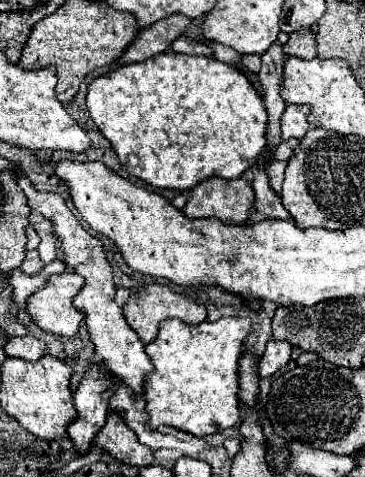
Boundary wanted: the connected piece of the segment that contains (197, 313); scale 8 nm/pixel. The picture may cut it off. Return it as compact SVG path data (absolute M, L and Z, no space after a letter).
M142 285L142 287L132 287L132 293L130 293L130 299L124 307L124 317L128 321L128 325L138 333L138 337L142 339L144 345L152 343L156 337L158 337L158 327L164 319L180 319L184 323L190 323L190 325L196 325L196 323L202 323L206 321L206 309L202 305L198 305L192 297L184 297L184 295L178 295L178 293L172 293L168 287L164 285Z

